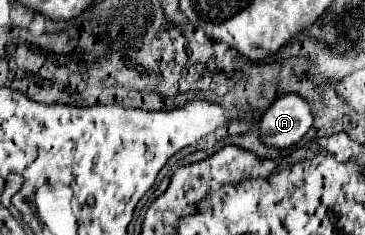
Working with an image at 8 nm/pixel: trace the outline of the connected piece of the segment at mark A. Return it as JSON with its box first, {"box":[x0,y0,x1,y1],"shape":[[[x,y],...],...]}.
{"box":[260,94,310,148],"shape":[[[298,94],[276,98],[260,118],[260,140],[268,148],[288,148],[296,144],[310,128],[310,106]]]}

